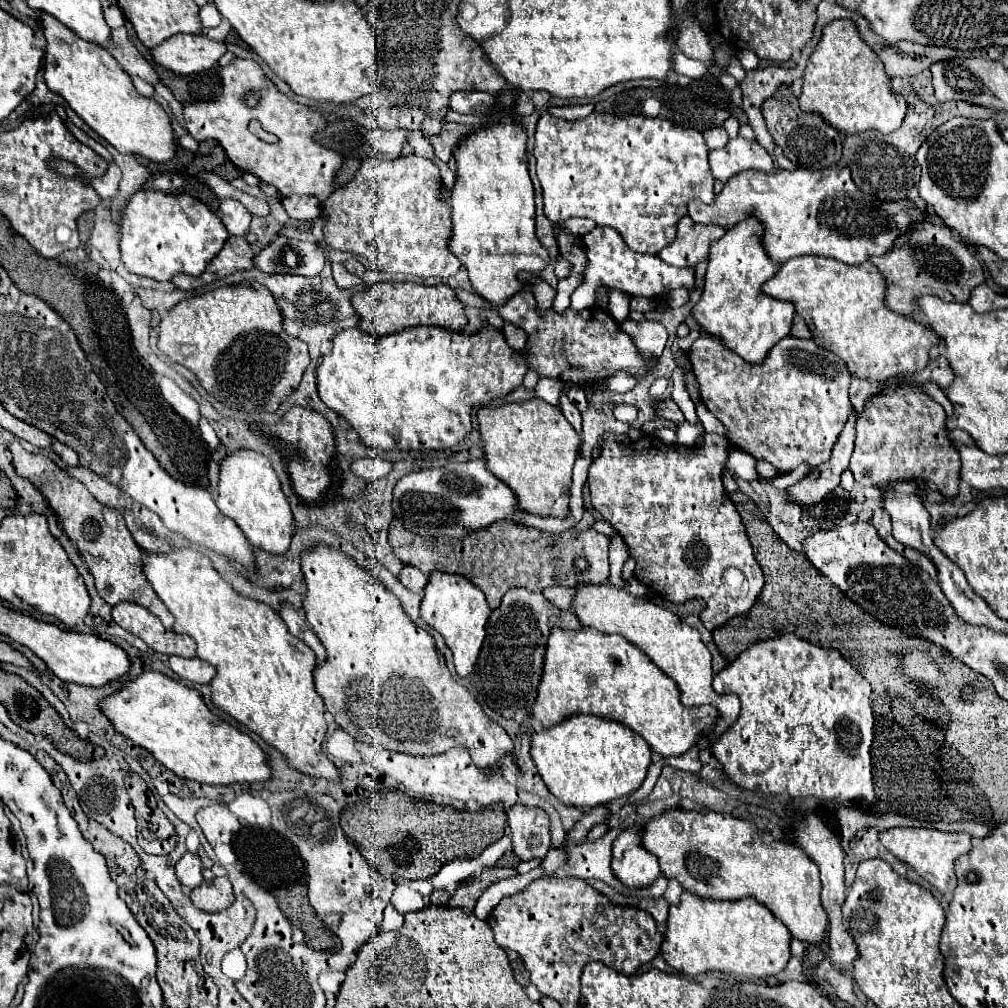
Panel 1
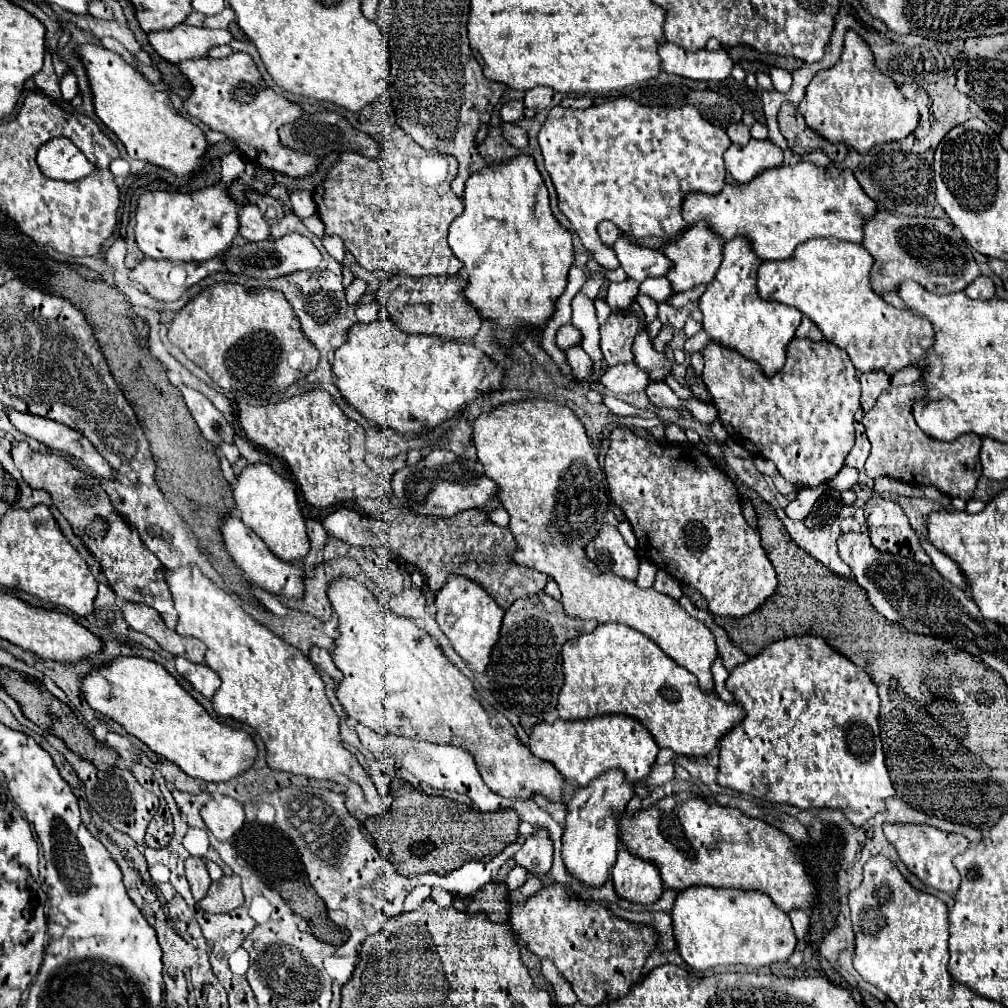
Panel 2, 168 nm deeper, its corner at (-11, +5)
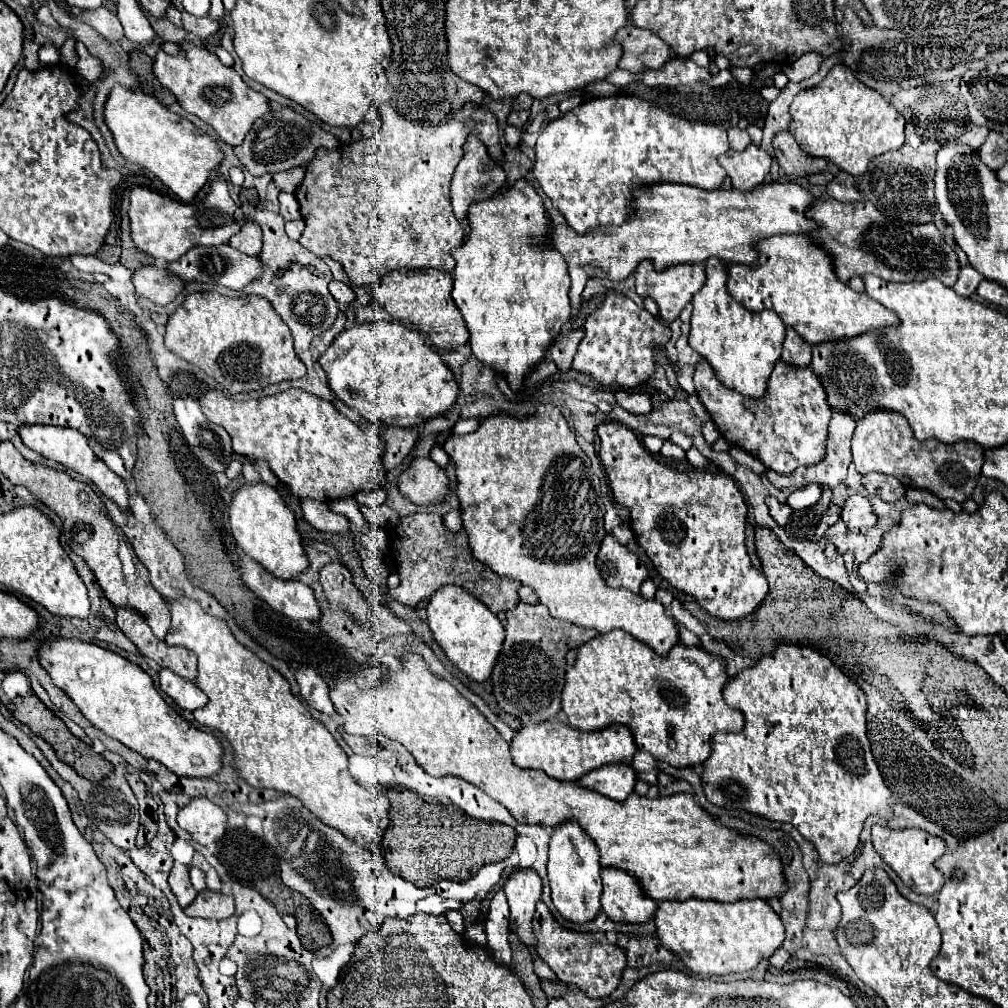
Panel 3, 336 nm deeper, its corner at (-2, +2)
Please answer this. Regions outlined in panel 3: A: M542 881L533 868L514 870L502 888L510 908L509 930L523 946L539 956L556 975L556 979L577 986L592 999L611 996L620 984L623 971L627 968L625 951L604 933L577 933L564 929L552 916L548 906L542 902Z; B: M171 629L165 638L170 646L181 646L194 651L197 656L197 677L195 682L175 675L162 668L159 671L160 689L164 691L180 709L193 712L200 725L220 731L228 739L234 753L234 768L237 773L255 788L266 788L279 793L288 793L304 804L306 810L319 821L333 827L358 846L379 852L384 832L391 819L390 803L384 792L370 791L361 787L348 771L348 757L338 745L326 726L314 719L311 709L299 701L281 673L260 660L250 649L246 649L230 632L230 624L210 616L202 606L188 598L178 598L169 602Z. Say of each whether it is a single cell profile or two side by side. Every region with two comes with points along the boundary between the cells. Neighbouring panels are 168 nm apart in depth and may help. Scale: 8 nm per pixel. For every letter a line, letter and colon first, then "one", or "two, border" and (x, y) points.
A: two, border (540, 899), (536, 903), (531, 920), (532, 933), (536, 939), (535, 953)
B: two, border (195, 682), (205, 694), (206, 701), (202, 706), (192, 711)

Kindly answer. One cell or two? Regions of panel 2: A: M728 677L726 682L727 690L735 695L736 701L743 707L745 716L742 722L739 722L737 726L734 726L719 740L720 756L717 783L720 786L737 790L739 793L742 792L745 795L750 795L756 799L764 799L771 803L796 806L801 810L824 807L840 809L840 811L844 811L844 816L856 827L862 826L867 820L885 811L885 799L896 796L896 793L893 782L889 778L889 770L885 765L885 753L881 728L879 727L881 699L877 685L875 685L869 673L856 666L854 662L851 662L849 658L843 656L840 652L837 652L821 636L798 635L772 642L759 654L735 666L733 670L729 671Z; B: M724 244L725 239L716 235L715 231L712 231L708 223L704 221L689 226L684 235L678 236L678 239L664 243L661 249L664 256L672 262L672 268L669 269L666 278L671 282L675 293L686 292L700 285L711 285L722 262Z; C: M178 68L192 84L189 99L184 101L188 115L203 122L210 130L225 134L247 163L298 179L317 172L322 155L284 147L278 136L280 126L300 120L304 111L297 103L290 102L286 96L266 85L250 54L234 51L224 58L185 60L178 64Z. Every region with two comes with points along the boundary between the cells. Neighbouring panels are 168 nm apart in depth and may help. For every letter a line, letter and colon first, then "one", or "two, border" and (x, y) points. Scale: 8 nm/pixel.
A: one
B: one
C: one

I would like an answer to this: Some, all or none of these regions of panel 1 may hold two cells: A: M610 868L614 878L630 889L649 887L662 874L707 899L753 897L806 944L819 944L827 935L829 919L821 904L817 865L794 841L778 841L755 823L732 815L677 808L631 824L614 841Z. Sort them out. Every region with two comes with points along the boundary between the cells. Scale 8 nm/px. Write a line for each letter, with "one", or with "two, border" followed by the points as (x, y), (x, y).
A: two, border (640, 822), (640, 843), (656, 857), (661, 873)

